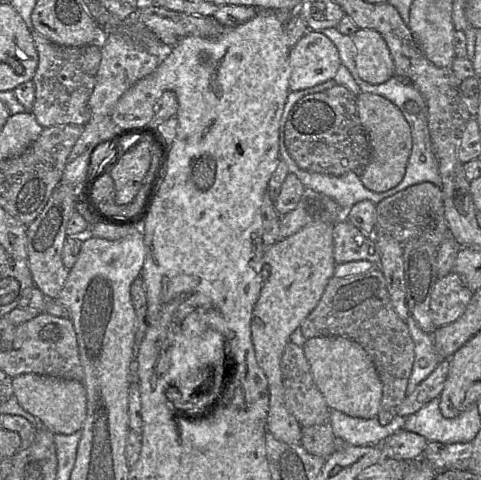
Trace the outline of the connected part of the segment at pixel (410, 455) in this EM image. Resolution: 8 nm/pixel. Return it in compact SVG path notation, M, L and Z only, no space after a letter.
M402 429L389 436L381 448L386 457L403 461L415 461L423 457L428 441L421 435Z

